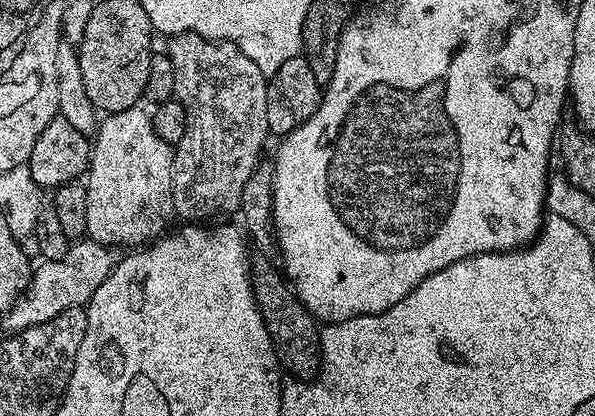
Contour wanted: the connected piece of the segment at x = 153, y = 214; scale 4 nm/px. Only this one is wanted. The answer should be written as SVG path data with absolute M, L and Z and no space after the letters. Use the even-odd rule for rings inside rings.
M137 104L107 115L94 134L86 171L87 237L103 246L143 247L161 237L169 229L168 221L176 214L172 203L174 150L158 132L154 132L152 115L142 107Z

